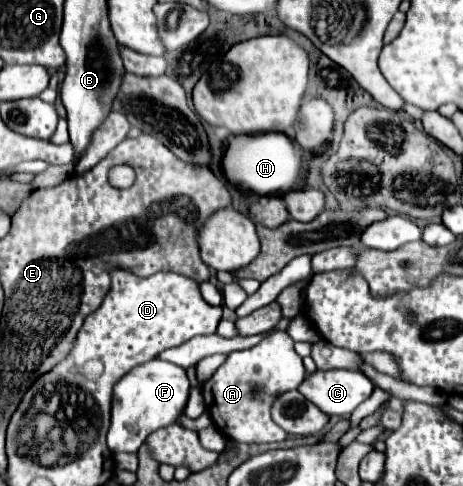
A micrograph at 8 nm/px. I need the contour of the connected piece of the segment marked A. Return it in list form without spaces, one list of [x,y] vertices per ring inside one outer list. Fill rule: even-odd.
[[[286,331],[266,335],[256,347],[228,353],[226,361],[202,385],[206,409],[214,425],[238,443],[274,443],[284,441],[286,433],[276,427],[270,417],[270,407],[278,395],[298,389],[306,369],[302,357],[294,351],[294,341]]]

